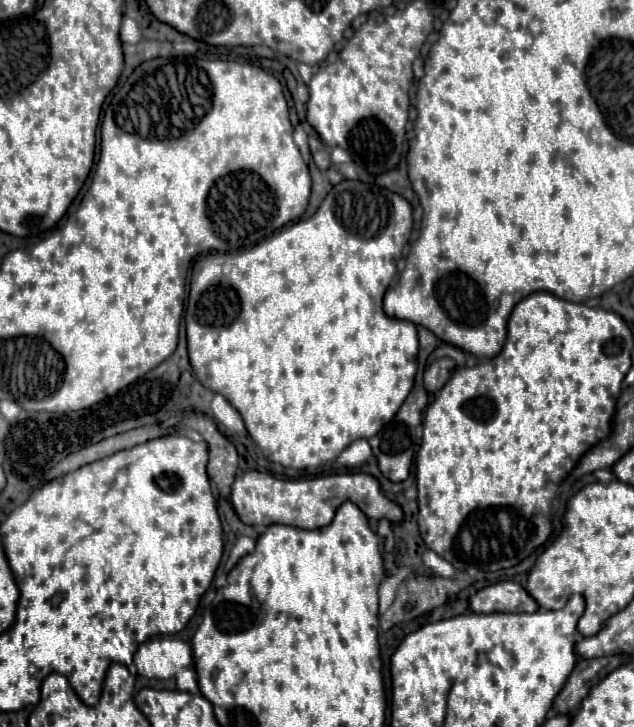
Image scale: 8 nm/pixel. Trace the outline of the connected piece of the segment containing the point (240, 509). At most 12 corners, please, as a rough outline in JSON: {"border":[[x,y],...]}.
{"border":[[243,472],[231,504],[251,526],[329,526],[351,500],[397,524],[403,510],[371,474],[300,480]]}

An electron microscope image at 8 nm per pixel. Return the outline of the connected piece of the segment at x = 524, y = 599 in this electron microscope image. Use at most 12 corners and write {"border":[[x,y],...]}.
{"border":[[497,582],[471,600],[475,612],[537,612],[517,582]]}

